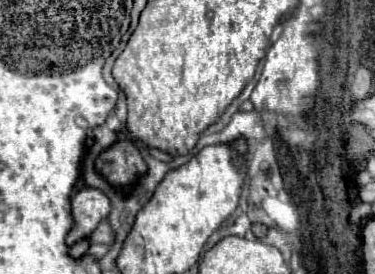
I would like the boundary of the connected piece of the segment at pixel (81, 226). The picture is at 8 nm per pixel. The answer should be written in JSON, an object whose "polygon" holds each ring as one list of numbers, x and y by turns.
{"polygon":[[84,187,72,197,70,213,72,213,74,225,66,237,68,247,72,247,80,239,86,239,98,227,98,223,108,217,110,201,102,191]]}

